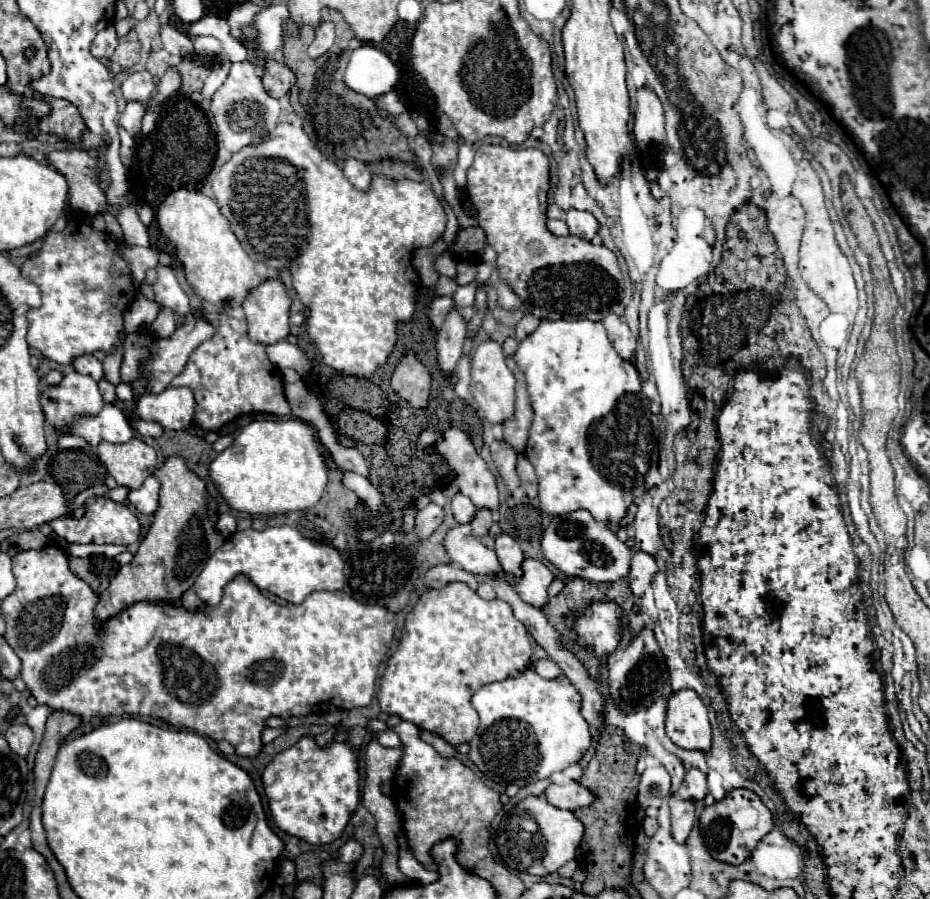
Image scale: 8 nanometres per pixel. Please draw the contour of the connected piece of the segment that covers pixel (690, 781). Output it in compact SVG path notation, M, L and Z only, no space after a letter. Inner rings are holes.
M687 769L685 779L677 791L677 795L685 801L701 801L707 795L707 777L699 769Z

